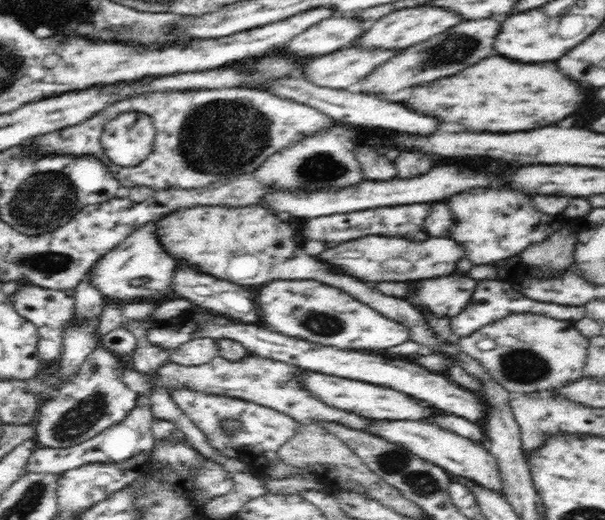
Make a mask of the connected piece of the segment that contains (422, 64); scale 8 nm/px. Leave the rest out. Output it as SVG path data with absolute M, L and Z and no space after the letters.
M478 19L478 21L462 21L456 27L447 29L448 33L436 35L432 39L428 39L426 43L414 45L404 49L402 53L394 55L390 61L386 61L380 67L376 67L367 77L359 79L356 83L350 85L349 90L352 93L364 93L365 95L380 95L382 97L392 97L394 93L408 89L408 87L416 87L440 77L448 77L448 75L456 75L458 71L466 69L468 65L474 65L476 61L494 55L492 49L492 41L498 35L500 29L500 21L494 19Z

